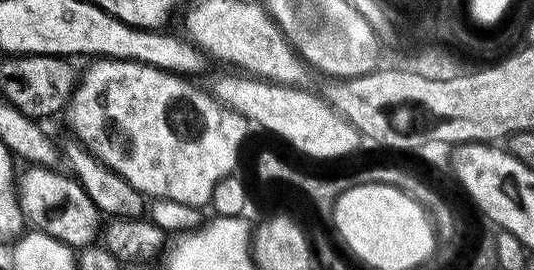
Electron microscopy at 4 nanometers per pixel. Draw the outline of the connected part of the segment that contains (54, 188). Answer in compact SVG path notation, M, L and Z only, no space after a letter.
M27 165L23 168L17 175L17 194L24 220L34 230L49 233L49 237L57 237L57 241L65 241L65 245L70 247L82 249L92 246L101 235L101 214L78 180L67 173L62 175L61 170L54 167Z

